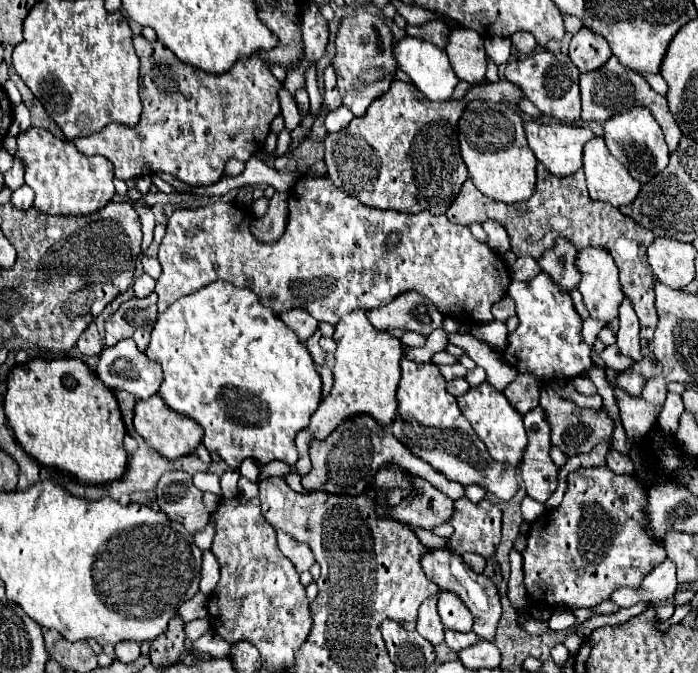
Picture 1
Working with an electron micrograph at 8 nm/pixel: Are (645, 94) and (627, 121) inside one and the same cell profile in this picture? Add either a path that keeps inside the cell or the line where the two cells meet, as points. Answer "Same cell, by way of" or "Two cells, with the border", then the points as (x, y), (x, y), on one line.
Two cells, with the border (603, 123), (607, 122), (607, 119), (614, 118), (621, 111), (641, 106), (642, 108), (647, 108), (652, 113), (652, 116), (656, 118), (665, 137)

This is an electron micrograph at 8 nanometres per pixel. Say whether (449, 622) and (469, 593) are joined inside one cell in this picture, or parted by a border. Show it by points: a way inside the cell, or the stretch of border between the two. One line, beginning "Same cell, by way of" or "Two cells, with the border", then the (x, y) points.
Two cells, with the border (441, 590), (449, 590), (460, 597), (460, 600), (472, 613), (474, 619), (473, 631)

